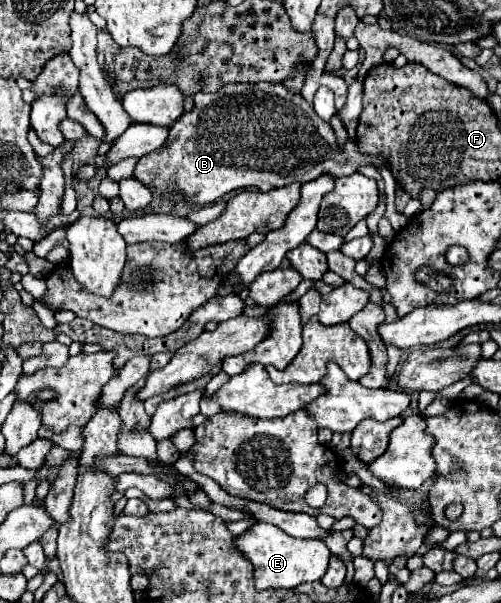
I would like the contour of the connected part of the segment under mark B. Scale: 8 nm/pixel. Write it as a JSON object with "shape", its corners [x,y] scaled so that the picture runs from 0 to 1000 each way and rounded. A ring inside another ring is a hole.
{"shape":[[[459,138],[451,144],[443,144],[435,154],[395,154],[387,158],[387,177],[383,184],[367,187],[343,211],[339,211],[339,227],[331,231],[331,237],[287,257],[275,270],[271,270],[271,280],[267,280],[267,294],[287,303],[291,310],[307,313],[319,320],[319,327],[327,330],[343,330],[347,323],[355,323],[363,333],[371,333],[375,340],[419,340],[427,337],[431,330],[439,330],[443,323],[459,320],[459,317],[471,317],[471,313],[487,313],[487,310],[515,310],[519,317],[539,317],[539,313],[551,313],[551,310],[567,310],[567,307],[579,307],[587,300],[595,303],[611,303],[611,300],[623,300],[631,297],[635,290],[643,287],[659,287],[663,294],[687,294],[687,290],[699,290],[699,287],[711,287],[719,274],[762,274],[770,270],[766,260],[750,260],[750,257],[723,257],[715,254],[711,247],[711,237],[707,231],[699,231],[683,247],[671,240],[671,227],[667,227],[667,217],[659,211],[659,204],[635,197],[635,191],[627,187],[627,181],[603,164],[603,158],[579,158],[579,151],[571,151],[559,138]]]}

